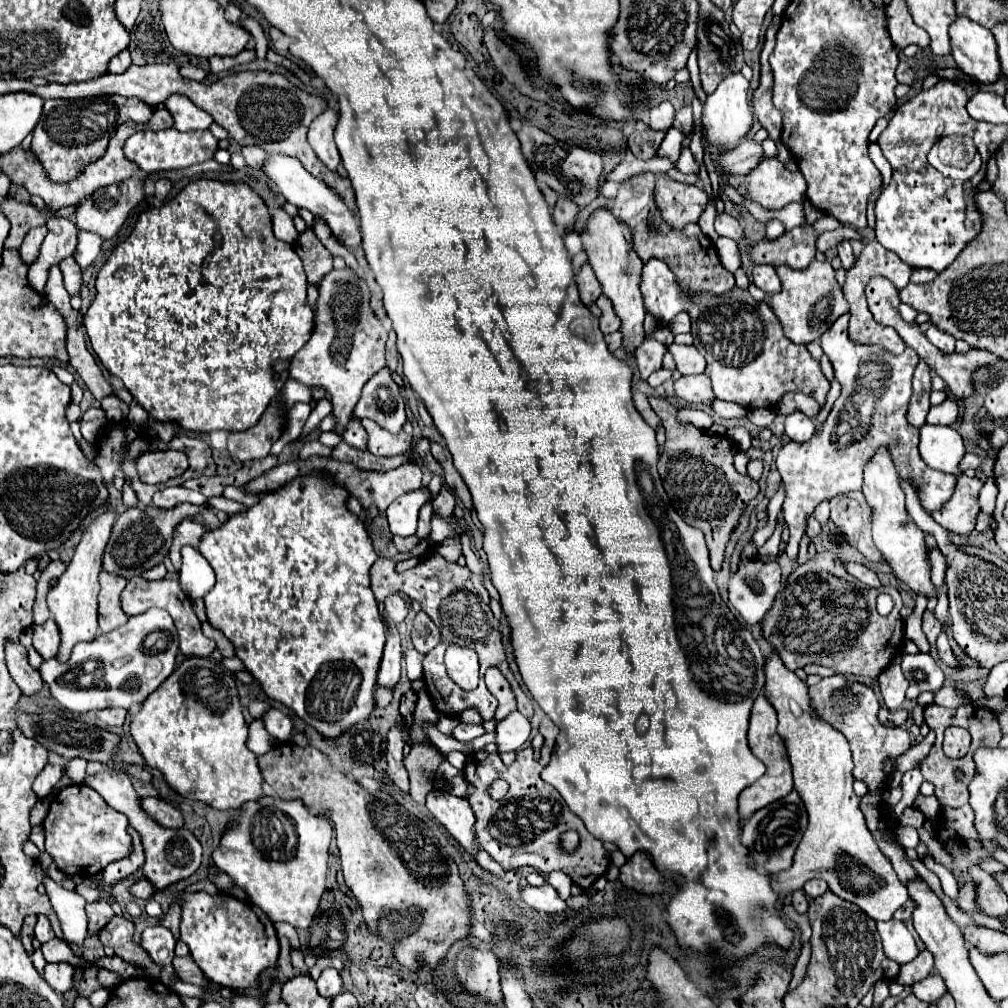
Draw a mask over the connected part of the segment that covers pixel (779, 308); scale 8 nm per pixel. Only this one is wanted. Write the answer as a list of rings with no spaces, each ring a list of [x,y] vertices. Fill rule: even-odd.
[[[813,261],[803,271],[793,271],[783,265],[783,267],[777,267],[777,273],[781,277],[783,289],[775,295],[769,295],[771,297],[769,305],[779,317],[785,337],[789,337],[793,343],[809,345],[817,341],[833,325],[833,321],[837,321],[843,313],[849,311],[849,305],[835,279],[835,271],[829,263]]]

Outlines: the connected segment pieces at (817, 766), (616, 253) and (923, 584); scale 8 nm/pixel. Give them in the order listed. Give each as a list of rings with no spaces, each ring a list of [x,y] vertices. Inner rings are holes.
[[[771,653],[765,661],[765,689],[763,695],[769,699],[773,709],[779,715],[777,733],[781,735],[789,763],[793,767],[795,789],[807,809],[809,825],[803,833],[803,839],[795,851],[793,865],[781,873],[771,875],[773,891],[779,899],[785,899],[789,893],[803,889],[809,879],[825,879],[829,889],[837,893],[841,899],[855,903],[875,921],[889,921],[893,913],[907,901],[907,887],[897,879],[897,873],[891,861],[879,851],[873,835],[865,825],[863,811],[859,809],[861,799],[853,791],[853,761],[851,749],[845,735],[817,717],[813,703],[809,701],[809,689],[805,681],[801,681],[793,671],[789,671],[777,653]],[[837,855],[851,855],[861,865],[869,867],[875,877],[883,881],[879,891],[869,895],[853,895],[839,881],[839,861]]]
[[[597,209],[591,213],[587,219],[585,229],[581,231],[583,239],[583,249],[587,251],[589,265],[593,267],[603,293],[613,301],[615,313],[621,319],[621,333],[623,333],[623,347],[627,351],[635,351],[643,343],[643,317],[645,317],[645,307],[639,291],[639,275],[641,275],[641,265],[643,261],[633,253],[633,237],[627,229],[627,225],[621,225],[609,209]]]
[[[877,449],[877,453],[869,459],[869,465],[865,465],[861,491],[873,509],[873,541],[883,553],[885,561],[893,567],[897,579],[901,579],[915,593],[935,597],[937,589],[929,579],[931,571],[927,565],[927,547],[923,541],[923,533],[921,529],[917,529],[917,525],[913,525],[913,521],[909,521],[909,513],[905,509],[905,495],[897,479],[897,469],[885,449]]]

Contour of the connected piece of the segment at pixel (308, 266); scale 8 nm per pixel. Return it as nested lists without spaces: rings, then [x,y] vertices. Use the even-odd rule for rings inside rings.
[[[309,229],[293,243],[293,249],[297,251],[297,255],[303,261],[307,281],[313,287],[317,287],[321,283],[321,277],[325,277],[325,273],[329,273],[333,269],[331,253],[321,245],[317,235]]]

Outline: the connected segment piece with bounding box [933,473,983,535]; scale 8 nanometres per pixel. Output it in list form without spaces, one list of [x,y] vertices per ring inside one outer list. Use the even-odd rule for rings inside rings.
[[[965,473],[959,475],[955,493],[949,503],[941,511],[933,513],[933,519],[951,533],[967,535],[975,529],[977,515],[981,513],[979,507],[979,491],[983,481],[979,477],[967,477]]]

